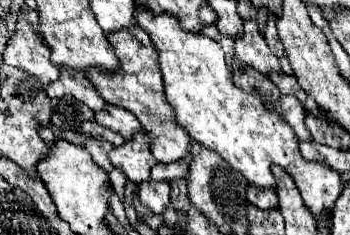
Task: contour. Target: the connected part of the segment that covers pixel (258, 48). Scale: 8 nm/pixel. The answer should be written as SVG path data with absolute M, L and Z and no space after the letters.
M244 19L244 33L242 33L242 37L236 39L234 51L236 51L236 57L240 59L240 63L250 65L264 75L268 75L272 71L280 73L278 57L272 55L272 51L268 49L264 35L260 33L258 23L254 19Z

